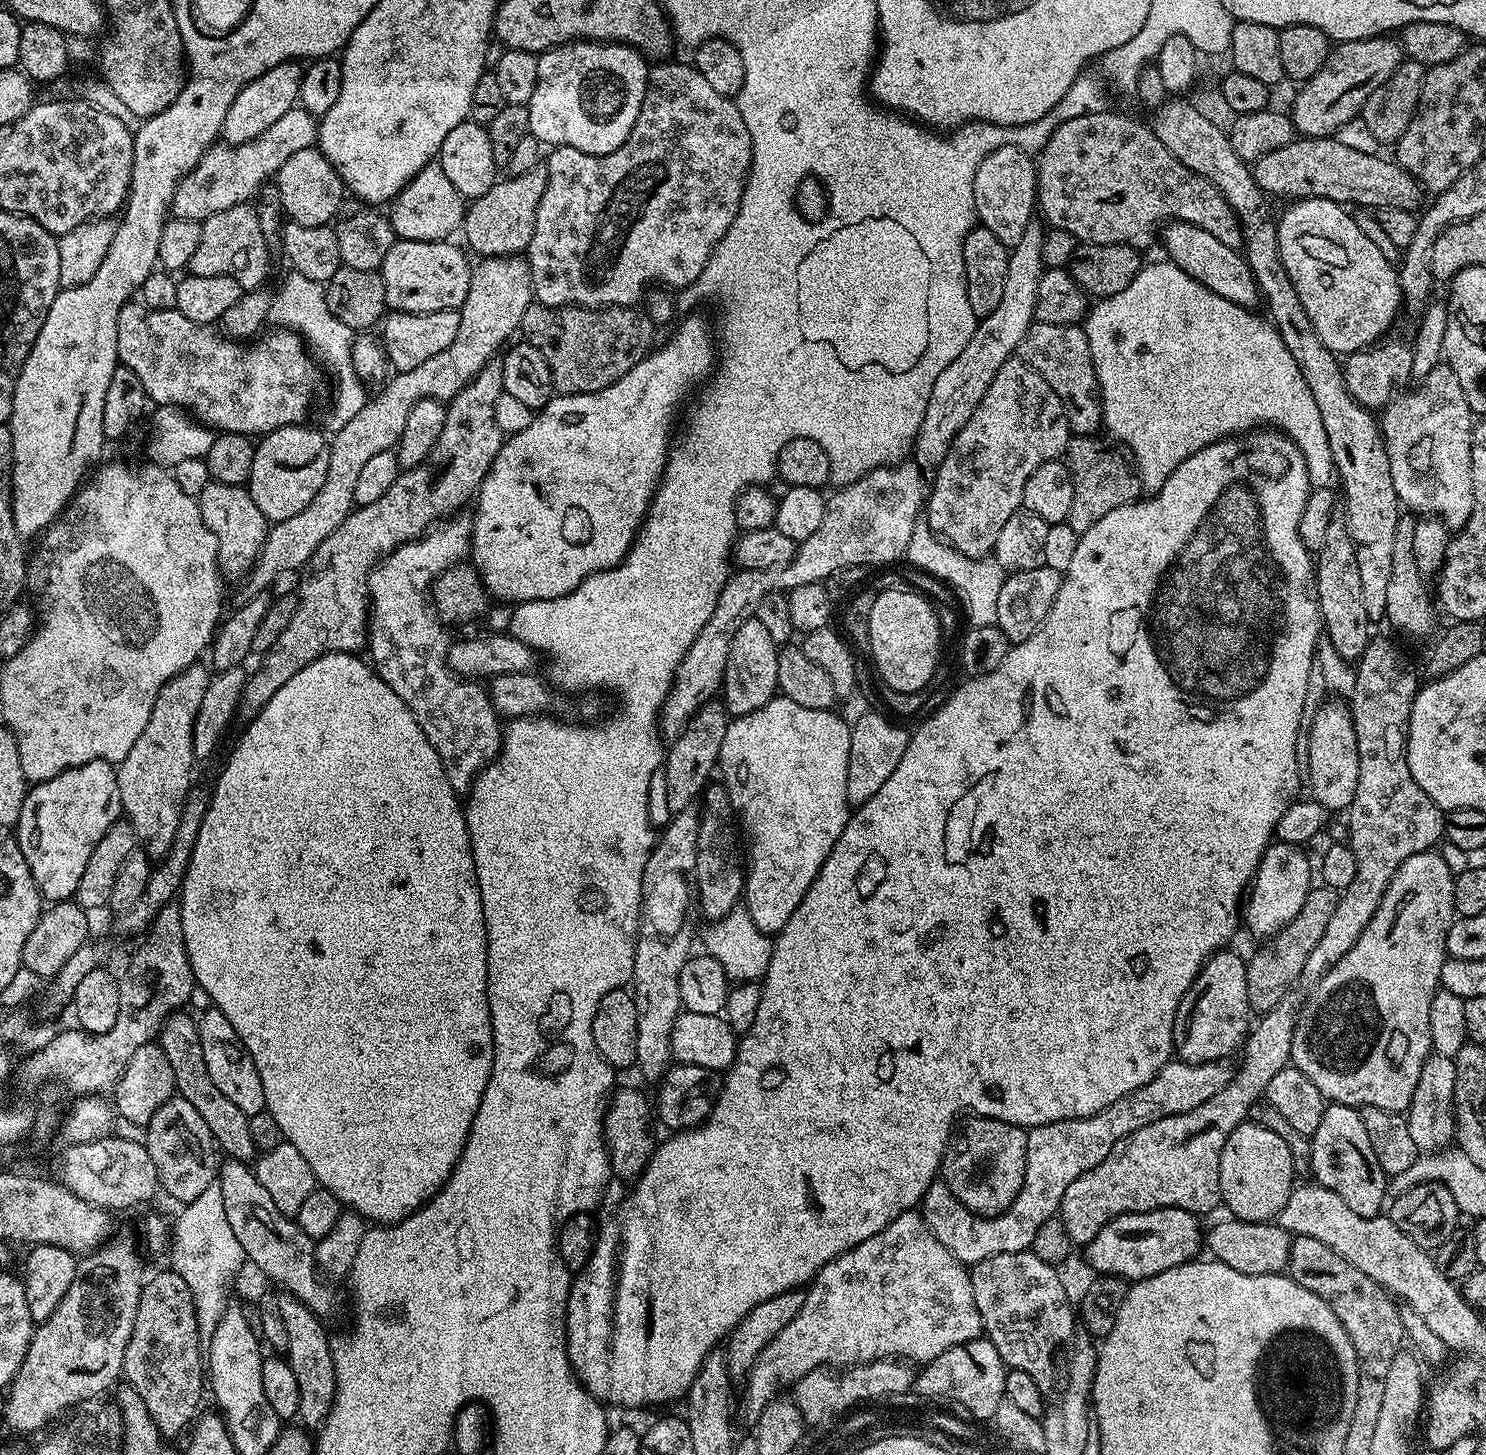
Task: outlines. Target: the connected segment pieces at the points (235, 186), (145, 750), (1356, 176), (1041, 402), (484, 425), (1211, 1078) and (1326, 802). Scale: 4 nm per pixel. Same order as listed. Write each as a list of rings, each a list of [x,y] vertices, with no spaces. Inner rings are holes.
[[[302,107],[291,108],[270,130],[266,130],[258,138],[245,144],[229,144],[217,142],[208,149],[208,153],[200,159],[180,180],[172,199],[170,209],[172,216],[190,218],[203,222],[218,210],[230,210],[230,206],[249,203],[265,184],[275,177],[276,171],[298,150],[313,147],[318,140],[318,120]]]
[[[193,662],[181,668],[177,676],[162,686],[154,702],[154,710],[150,710],[150,722],[146,722],[146,730],[142,730],[130,754],[126,754],[124,761],[116,768],[123,815],[130,826],[134,826],[139,847],[152,858],[164,857],[170,850],[174,834],[178,834],[182,806],[194,783],[194,718],[198,718],[198,709],[202,706],[202,697],[206,695],[210,679],[209,669],[204,669],[202,665]]]
[[[1313,136],[1292,140],[1282,146],[1282,150],[1270,150],[1270,154],[1254,161],[1251,170],[1256,185],[1272,198],[1317,196],[1323,200],[1334,200],[1341,206],[1360,204],[1356,206],[1364,210],[1401,208],[1416,212],[1425,203],[1425,189],[1395,159],[1383,160],[1382,157],[1342,146],[1336,136]]]
[[[1010,358],[1006,362],[1002,362],[1002,370],[998,370],[998,374],[994,374],[994,382],[990,382],[990,390],[986,390],[982,402],[978,402],[978,410],[974,410],[970,422],[966,422],[966,426],[962,426],[962,430],[958,430],[958,434],[954,438],[954,442],[950,446],[946,458],[942,458],[940,467],[935,469],[934,479],[931,481],[930,491],[926,501],[926,523],[928,527],[931,528],[941,540],[951,544],[956,551],[977,558],[987,557],[996,547],[998,534],[1001,532],[1002,526],[1006,526],[1006,522],[1010,522],[1012,515],[1021,511],[1022,494],[1026,490],[1026,478],[1030,478],[1030,474],[1034,474],[1034,470],[1038,470],[1038,466],[1042,466],[1051,460],[1061,459],[1068,451],[1069,439],[1070,433],[1068,430],[1066,410],[1062,406],[1058,394],[1054,394],[1054,390],[1050,390],[1050,382],[1046,382],[1042,378],[1042,374],[1038,374],[1034,371],[1025,360]]]
[[[487,364],[453,400],[447,401],[446,426],[442,426],[442,434],[438,437],[431,456],[417,468],[401,471],[394,486],[390,486],[390,490],[386,490],[386,494],[382,494],[378,502],[359,505],[348,515],[346,522],[342,522],[342,526],[338,526],[338,530],[334,530],[334,534],[330,534],[330,538],[326,538],[326,542],[322,542],[322,546],[314,550],[303,573],[304,581],[300,584],[298,603],[290,626],[286,626],[286,630],[282,630],[278,637],[278,642],[274,642],[274,646],[270,646],[270,650],[259,657],[260,665],[257,666],[256,673],[253,676],[251,673],[244,681],[238,712],[241,717],[245,716],[245,721],[255,720],[266,702],[270,702],[270,698],[274,698],[274,694],[278,694],[278,690],[282,690],[282,686],[286,686],[286,682],[290,682],[290,678],[298,674],[298,670],[310,666],[310,662],[322,658],[327,652],[356,654],[367,645],[370,607],[368,579],[373,568],[398,546],[420,539],[440,521],[459,513],[463,509],[460,507],[467,500],[469,503],[480,491],[480,483],[488,476],[494,458],[498,458],[500,445],[506,439],[505,433],[498,430],[498,422],[494,422],[494,402],[498,402],[502,393],[504,383],[500,364]]]
[[[1176,1058],[1164,1064],[1162,1070],[1150,1078],[1150,1082],[1118,1098],[1118,1102],[1110,1102],[1110,1106],[1106,1106],[1106,1110],[1098,1110],[1098,1114],[1027,1129],[1026,1178],[1022,1178],[1018,1198],[1014,1198],[1012,1205],[1001,1216],[976,1216],[966,1210],[958,1198],[954,1198],[950,1186],[934,1182],[926,1190],[922,1201],[924,1223],[936,1235],[936,1240],[966,1266],[994,1258],[994,1254],[1029,1251],[1042,1222],[1053,1219],[1059,1213],[1062,1194],[1066,1194],[1066,1186],[1070,1186],[1070,1182],[1082,1178],[1086,1170],[1094,1170],[1094,1166],[1098,1166],[1098,1162],[1114,1150],[1114,1142],[1122,1142],[1126,1134],[1134,1134],[1134,1130],[1142,1130],[1142,1126],[1150,1126],[1150,1122],[1158,1122],[1158,1118],[1186,1114],[1194,1110],[1194,1106],[1202,1106],[1202,1102],[1214,1098],[1218,1090],[1232,1081],[1234,1068],[1230,1065],[1223,1060],[1188,1064]]]
[[[1336,698],[1330,700],[1320,706],[1312,724],[1306,728],[1310,762],[1306,784],[1312,788],[1311,795],[1323,808],[1343,813],[1351,808],[1358,790],[1358,738],[1354,734],[1349,705]]]

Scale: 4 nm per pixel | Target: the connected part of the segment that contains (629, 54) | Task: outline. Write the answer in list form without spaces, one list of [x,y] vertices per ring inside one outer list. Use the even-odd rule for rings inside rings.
[[[573,40],[550,48],[536,57],[538,62],[538,86],[526,106],[530,114],[529,133],[541,145],[557,148],[573,148],[582,154],[610,154],[626,142],[638,110],[642,110],[642,98],[648,85],[649,61],[635,48],[627,44]]]

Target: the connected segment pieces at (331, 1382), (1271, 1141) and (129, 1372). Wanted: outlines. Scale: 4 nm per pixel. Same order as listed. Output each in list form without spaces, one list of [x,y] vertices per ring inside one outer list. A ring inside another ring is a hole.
[[[287,1294],[276,1296],[278,1314],[286,1326],[286,1359],[294,1378],[298,1381],[298,1420],[305,1429],[316,1430],[330,1414],[336,1393],[336,1375],[332,1357],[333,1341],[328,1340],[325,1321],[315,1316],[298,1298]]]
[[[1245,1122],[1237,1126],[1230,1138],[1226,1138],[1218,1166],[1218,1182],[1223,1207],[1228,1207],[1235,1219],[1268,1222],[1279,1217],[1294,1187],[1292,1176],[1292,1155],[1286,1142],[1282,1142],[1274,1130]]]
[[[165,1270],[157,1276],[147,1277],[138,1302],[138,1314],[134,1318],[134,1330],[126,1346],[123,1375],[126,1380],[128,1376],[130,1387],[138,1390],[138,1398],[146,1402],[150,1418],[154,1418],[154,1426],[158,1426],[166,1438],[178,1435],[184,1427],[185,1431],[197,1419],[201,1411],[200,1399],[206,1396],[206,1370],[199,1357],[199,1328],[195,1318],[194,1295],[186,1286],[185,1279],[180,1278],[176,1272]]]

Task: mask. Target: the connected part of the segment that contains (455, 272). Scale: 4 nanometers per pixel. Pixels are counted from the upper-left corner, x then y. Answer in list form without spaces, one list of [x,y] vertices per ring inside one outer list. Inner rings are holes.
[[[397,239],[378,269],[386,286],[386,302],[394,312],[437,312],[458,310],[470,290],[473,265],[464,257],[465,249],[448,240],[418,242]]]

